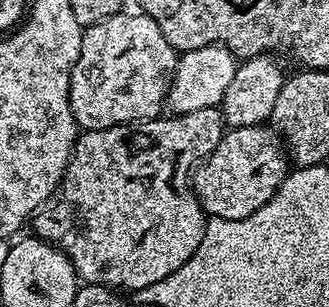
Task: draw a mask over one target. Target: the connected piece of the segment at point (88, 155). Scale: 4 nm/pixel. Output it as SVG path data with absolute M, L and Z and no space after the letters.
M216 105L211 107L203 107L199 111L191 111L190 113L179 113L170 116L170 121L166 119L154 119L152 121L138 121L132 125L116 125L115 127L107 127L106 129L87 129L77 134L77 142L73 144L73 150L69 156L69 162L65 168L65 176L61 178L60 185L53 193L52 197L37 210L31 221L32 232L41 240L49 242L50 245L56 245L57 248L69 256L69 262L73 265L78 278L87 285L108 285L110 289L118 291L126 291L125 289L141 289L147 291L152 285L157 285L159 279L167 279L167 275L171 275L175 271L179 271L179 267L183 267L183 263L187 263L187 259L191 259L191 255L195 255L195 251L199 247L199 243L203 243L203 235L205 234L205 223L207 214L201 208L199 199L193 193L193 182L191 174L194 172L195 166L204 161L209 154L215 151L215 147L219 147L219 143L223 139L226 131L225 116L222 115L220 108Z

